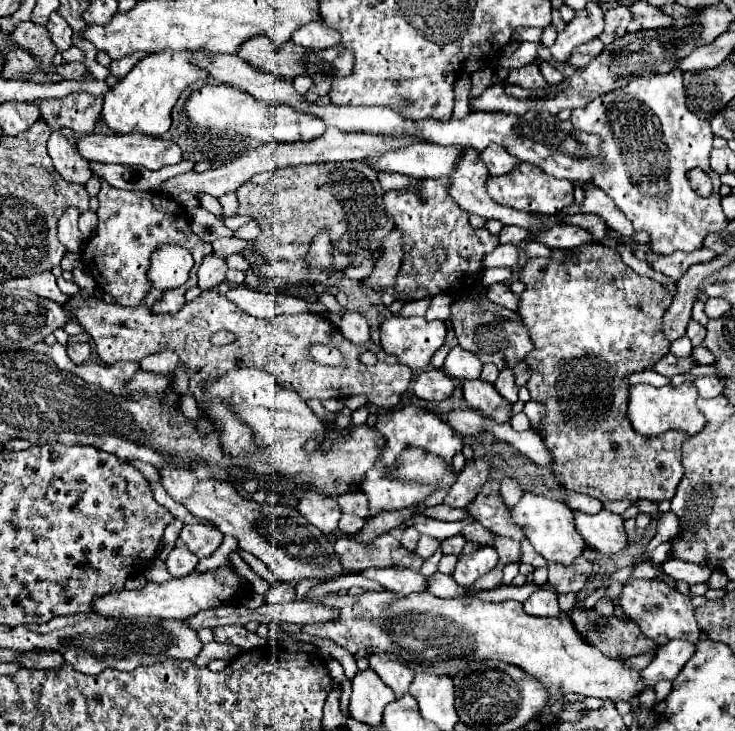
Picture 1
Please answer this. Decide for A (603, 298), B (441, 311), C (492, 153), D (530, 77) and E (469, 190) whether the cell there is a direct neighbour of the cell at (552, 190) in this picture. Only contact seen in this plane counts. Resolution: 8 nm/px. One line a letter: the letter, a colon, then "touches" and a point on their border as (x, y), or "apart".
A: apart
B: apart
C: touches (507, 173)
D: apart
E: touches (504, 204)

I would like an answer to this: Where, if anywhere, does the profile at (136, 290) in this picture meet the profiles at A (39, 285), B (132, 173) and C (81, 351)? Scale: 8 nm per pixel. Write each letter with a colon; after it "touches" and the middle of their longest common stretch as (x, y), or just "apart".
A: apart
B: touches (126, 188)
C: apart

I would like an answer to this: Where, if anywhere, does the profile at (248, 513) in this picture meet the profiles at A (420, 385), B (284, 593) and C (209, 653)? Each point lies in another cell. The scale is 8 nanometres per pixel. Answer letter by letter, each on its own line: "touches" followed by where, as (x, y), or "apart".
A: apart
B: touches (286, 582)
C: apart

